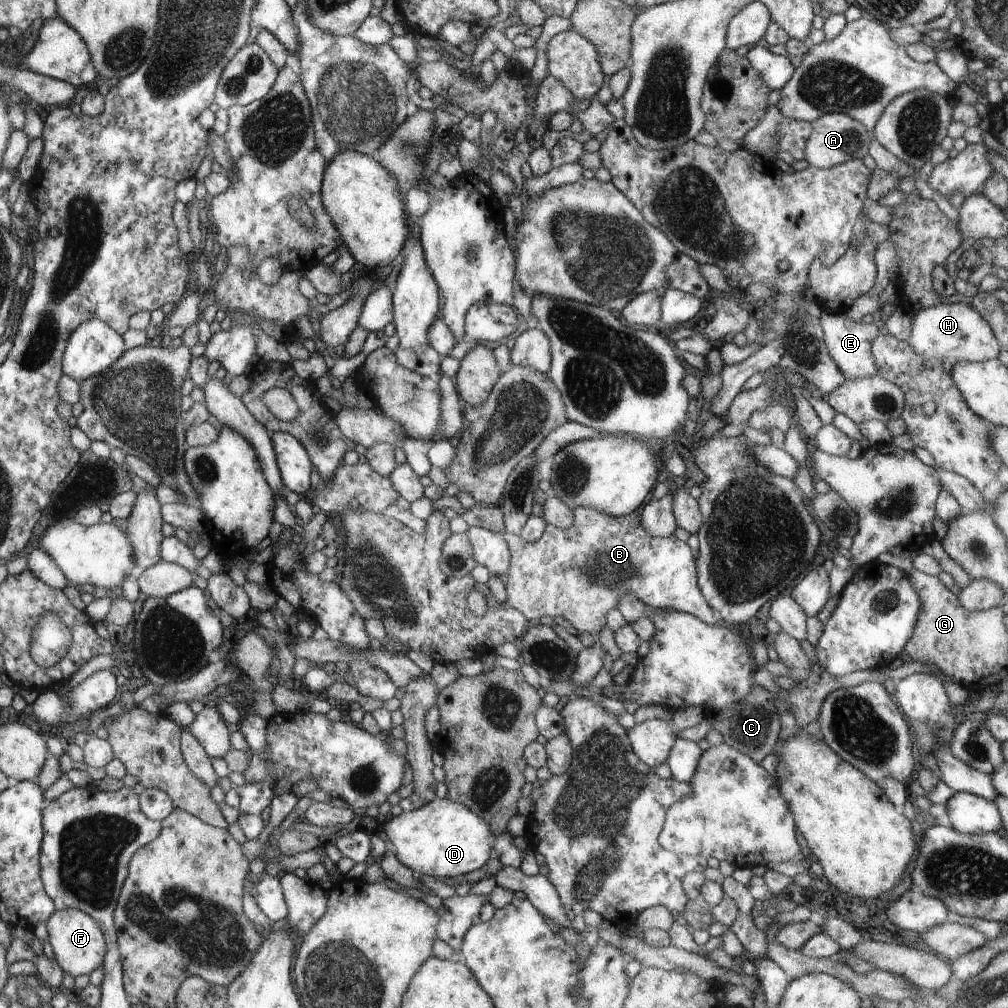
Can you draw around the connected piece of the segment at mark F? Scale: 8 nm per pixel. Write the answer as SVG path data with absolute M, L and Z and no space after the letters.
M66 908L54 912L45 925L48 929L48 940L54 949L55 960L58 960L65 974L73 977L88 976L104 964L108 946L105 944L105 934L102 933L101 926L93 917L80 910Z

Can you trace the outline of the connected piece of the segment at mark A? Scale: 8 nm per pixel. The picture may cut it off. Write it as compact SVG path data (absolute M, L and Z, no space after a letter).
M827 113L811 121L813 132L808 136L804 150L804 159L812 167L833 168L852 158L863 159L868 152L869 131L858 120L844 113Z

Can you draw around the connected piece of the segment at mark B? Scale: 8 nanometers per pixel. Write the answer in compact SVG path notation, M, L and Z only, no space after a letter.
M578 506L572 510L572 524L568 528L548 525L539 540L526 542L503 534L508 542L510 567L503 578L507 591L508 607L516 608L528 620L540 620L543 616L561 616L568 620L578 633L596 635L606 626L610 610L618 608L622 596L636 596L646 606L657 610L676 610L702 620L710 626L718 625L718 615L706 603L697 584L696 557L687 542L673 536L652 536L641 524L641 512L628 516L610 516L594 506Z

